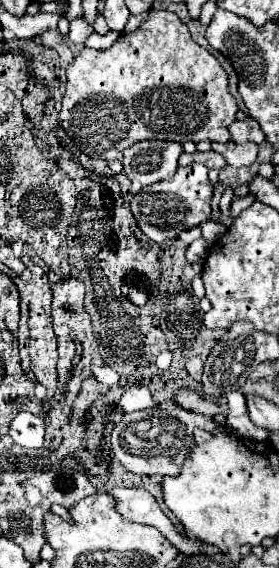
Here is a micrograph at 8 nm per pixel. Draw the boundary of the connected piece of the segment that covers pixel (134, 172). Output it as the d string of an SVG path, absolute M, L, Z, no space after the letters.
M144 140L124 150L124 172L130 180L150 186L154 182L168 180L178 168L178 159L182 154L182 144L178 142L160 142Z

